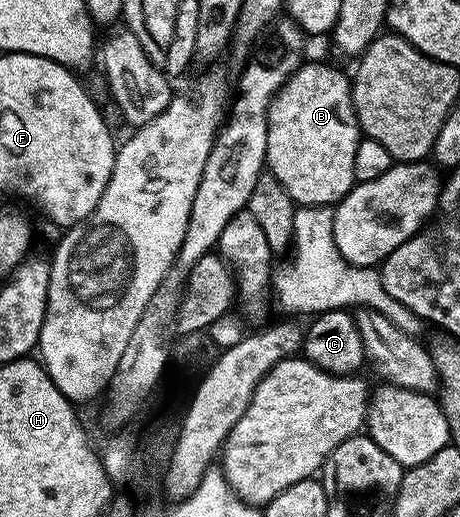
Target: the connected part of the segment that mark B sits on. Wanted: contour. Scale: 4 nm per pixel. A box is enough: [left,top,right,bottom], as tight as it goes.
[267,61,361,207]

